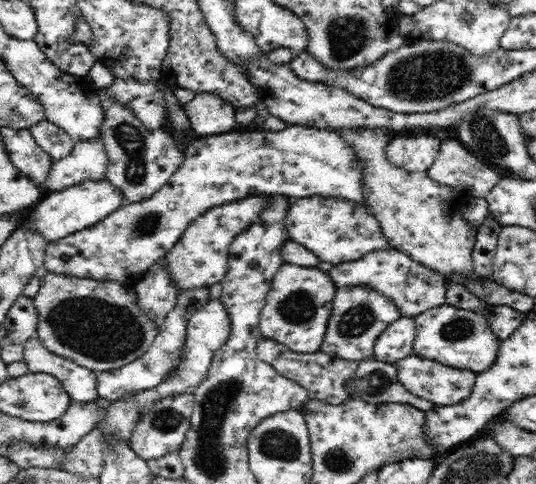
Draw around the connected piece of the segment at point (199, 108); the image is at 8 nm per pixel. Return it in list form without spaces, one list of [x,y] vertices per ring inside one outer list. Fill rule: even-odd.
[[[197,94],[184,110],[190,119],[190,128],[199,136],[233,130],[232,120],[236,107],[213,94]]]

